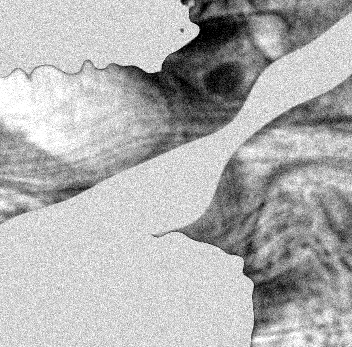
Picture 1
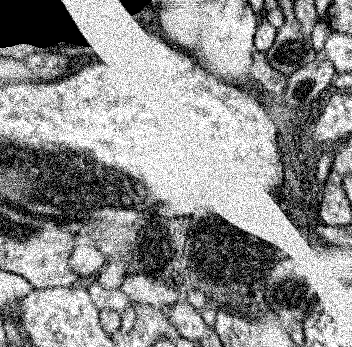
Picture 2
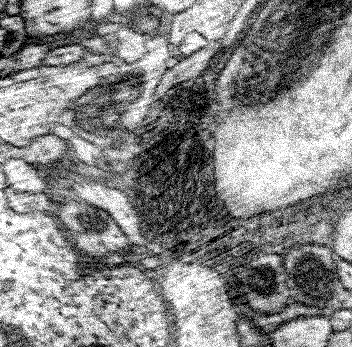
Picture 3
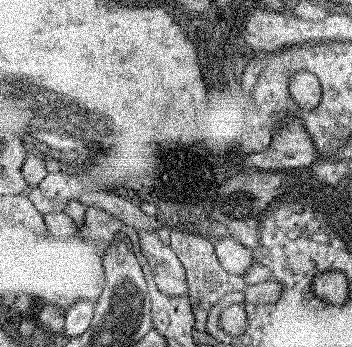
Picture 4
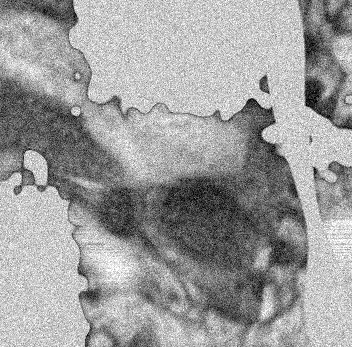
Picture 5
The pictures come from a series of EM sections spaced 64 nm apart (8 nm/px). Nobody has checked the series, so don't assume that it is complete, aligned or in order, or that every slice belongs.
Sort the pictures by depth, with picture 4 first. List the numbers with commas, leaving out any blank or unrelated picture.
4, 2, 5, 1, 3

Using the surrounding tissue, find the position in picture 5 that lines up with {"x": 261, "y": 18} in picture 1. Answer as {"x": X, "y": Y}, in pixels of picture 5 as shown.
{"x": 337, "y": 36}

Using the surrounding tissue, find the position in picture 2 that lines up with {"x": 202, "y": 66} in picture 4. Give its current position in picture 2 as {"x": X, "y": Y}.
{"x": 285, "y": 141}

